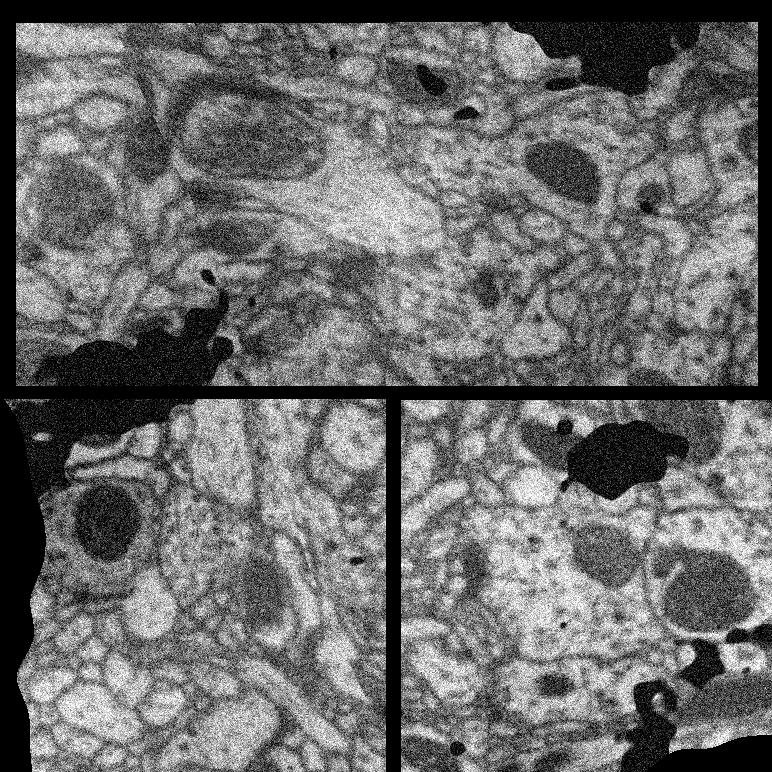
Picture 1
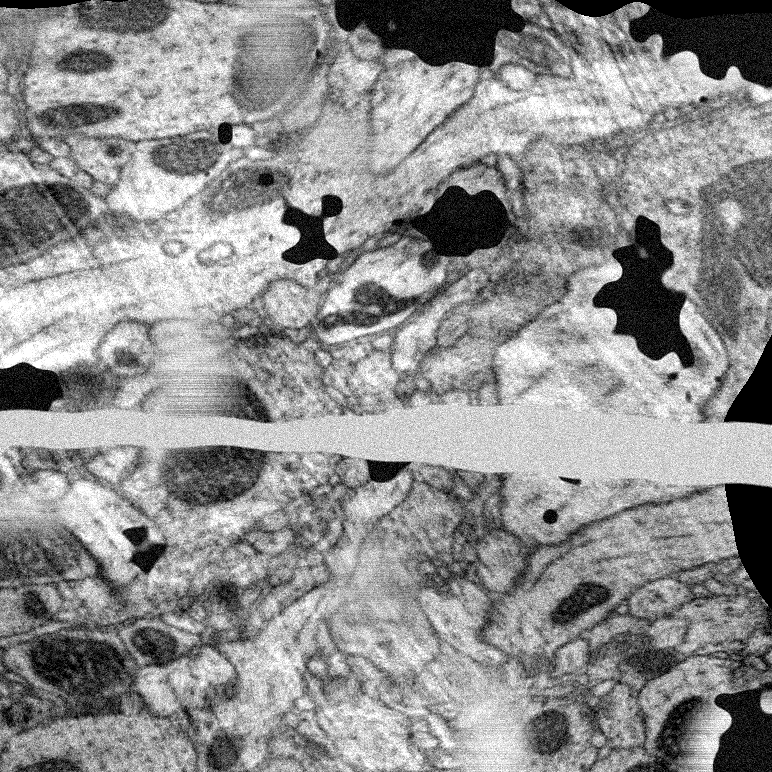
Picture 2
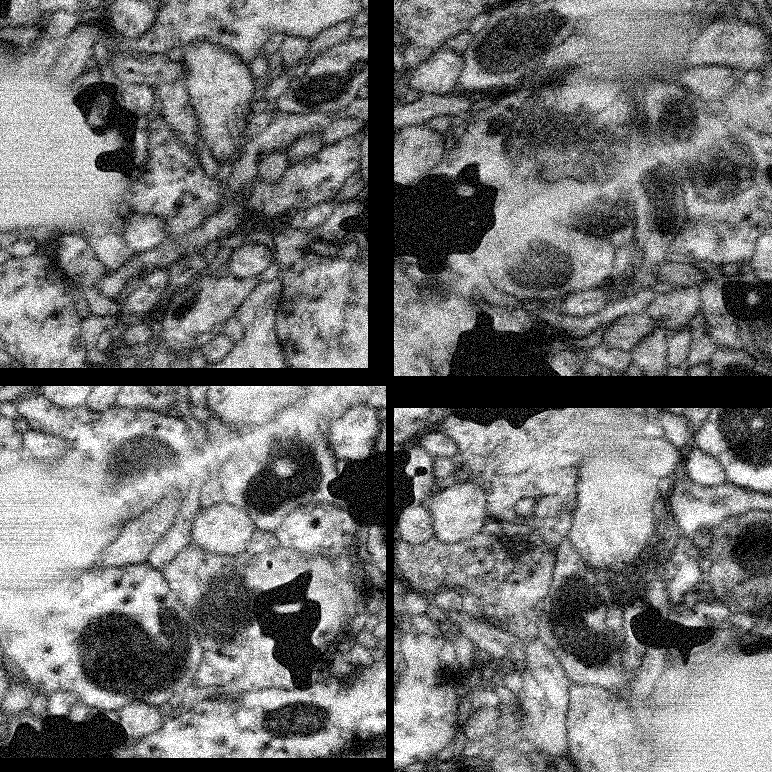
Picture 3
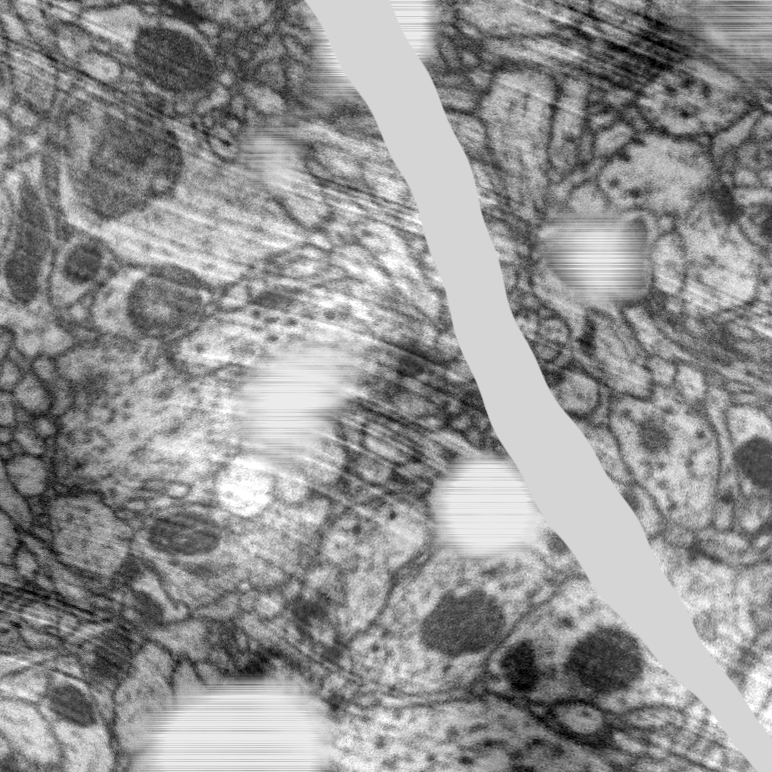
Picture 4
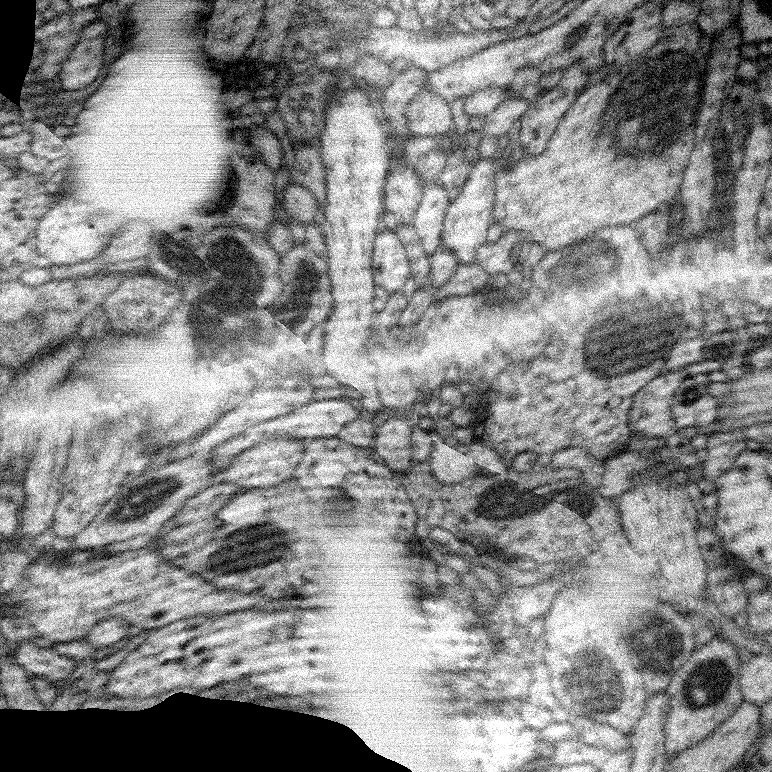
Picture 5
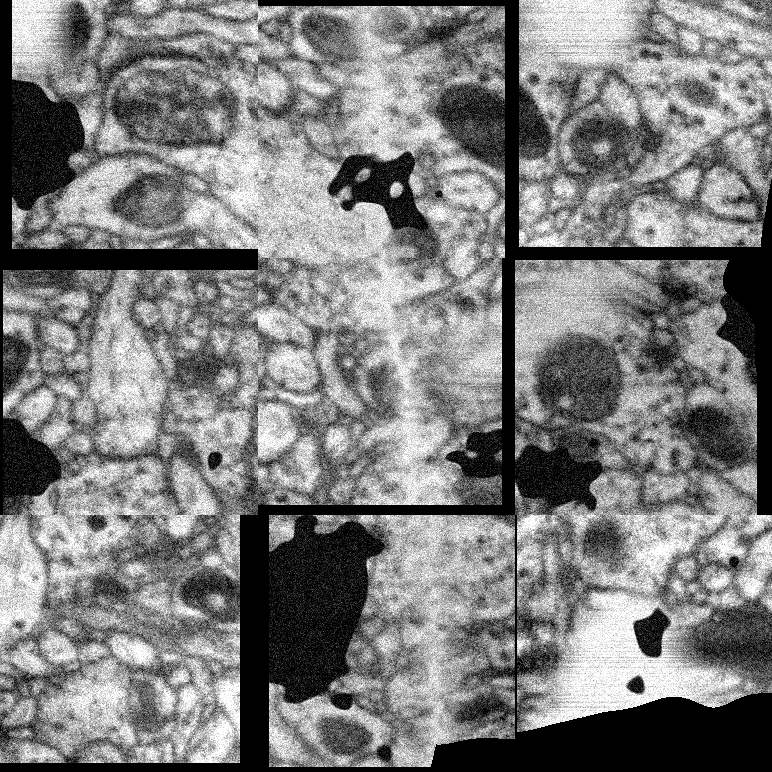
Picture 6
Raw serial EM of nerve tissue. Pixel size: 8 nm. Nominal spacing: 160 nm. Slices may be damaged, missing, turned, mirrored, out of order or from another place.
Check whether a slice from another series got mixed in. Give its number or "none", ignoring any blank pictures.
2

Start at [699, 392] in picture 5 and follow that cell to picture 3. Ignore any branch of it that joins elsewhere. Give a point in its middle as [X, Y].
[657, 458]

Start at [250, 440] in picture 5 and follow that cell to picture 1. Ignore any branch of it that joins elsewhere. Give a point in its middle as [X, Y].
[423, 372]

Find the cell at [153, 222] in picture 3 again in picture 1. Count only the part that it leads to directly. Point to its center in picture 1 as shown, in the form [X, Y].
[644, 188]

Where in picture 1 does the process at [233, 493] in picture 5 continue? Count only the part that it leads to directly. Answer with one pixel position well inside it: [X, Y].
[570, 581]

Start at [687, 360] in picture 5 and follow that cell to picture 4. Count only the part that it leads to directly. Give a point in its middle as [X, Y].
[30, 393]

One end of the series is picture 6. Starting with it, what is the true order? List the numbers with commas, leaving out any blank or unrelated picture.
6, 1, 3, 4, 5

